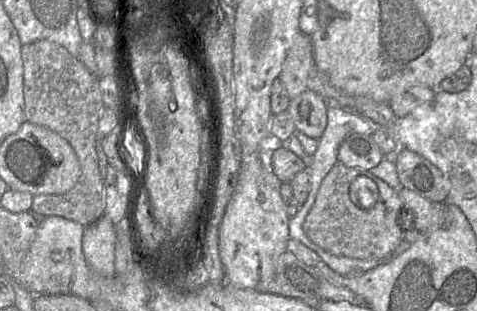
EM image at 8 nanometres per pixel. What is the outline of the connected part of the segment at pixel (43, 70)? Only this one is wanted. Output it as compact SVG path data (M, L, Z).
M38 40L30 44L22 45L21 57L23 61L24 113L25 113L26 121L46 127L56 132L57 134L59 134L65 140L67 140L69 144L72 146L78 158L80 168L81 168L81 175L76 185L70 191L64 194L36 195L33 197L33 200L32 200L31 211L24 211L24 212L32 212L32 213L35 213L34 215L40 215L40 216L61 216L61 217L76 221L83 226L89 226L90 224L93 224L94 222L99 220L104 215L104 211L106 208L106 193L104 189L104 180L101 176L101 172L99 169L98 155L96 151L96 134L98 129L98 123L99 123L102 110L105 107L102 93L100 90L99 78L95 76L93 73L91 73L89 69L80 60L73 57L64 47L48 40Z

